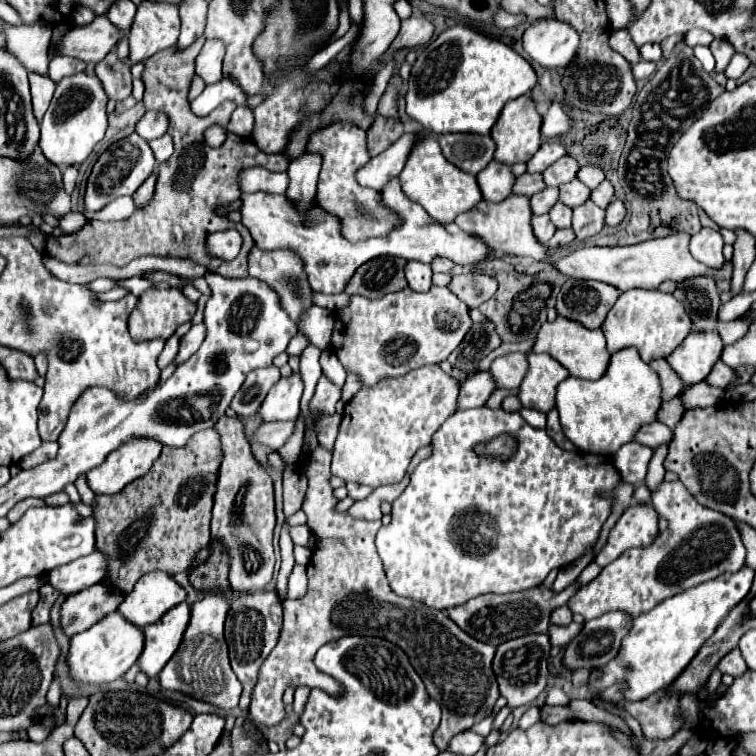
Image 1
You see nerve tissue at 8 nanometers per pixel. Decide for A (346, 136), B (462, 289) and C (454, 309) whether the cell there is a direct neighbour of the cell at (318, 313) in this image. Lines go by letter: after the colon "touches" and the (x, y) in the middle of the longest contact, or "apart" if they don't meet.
A: apart
B: apart
C: touches (333, 329)

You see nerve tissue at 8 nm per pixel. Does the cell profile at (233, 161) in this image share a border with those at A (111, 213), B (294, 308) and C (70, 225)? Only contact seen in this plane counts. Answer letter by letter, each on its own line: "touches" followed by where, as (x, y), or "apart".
A: touches (111, 221)
B: touches (248, 261)
C: touches (77, 231)

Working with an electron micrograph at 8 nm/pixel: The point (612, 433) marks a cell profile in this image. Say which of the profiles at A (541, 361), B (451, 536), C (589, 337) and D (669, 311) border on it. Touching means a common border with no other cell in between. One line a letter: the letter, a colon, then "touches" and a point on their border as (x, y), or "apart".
A: touches (556, 390)
B: touches (593, 453)
C: touches (594, 379)
D: touches (637, 351)

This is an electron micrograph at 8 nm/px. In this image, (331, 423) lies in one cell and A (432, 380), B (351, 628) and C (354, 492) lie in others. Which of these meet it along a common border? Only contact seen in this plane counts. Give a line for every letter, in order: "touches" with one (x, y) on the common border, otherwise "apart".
A: touches (338, 432)
B: touches (325, 447)
C: apart

